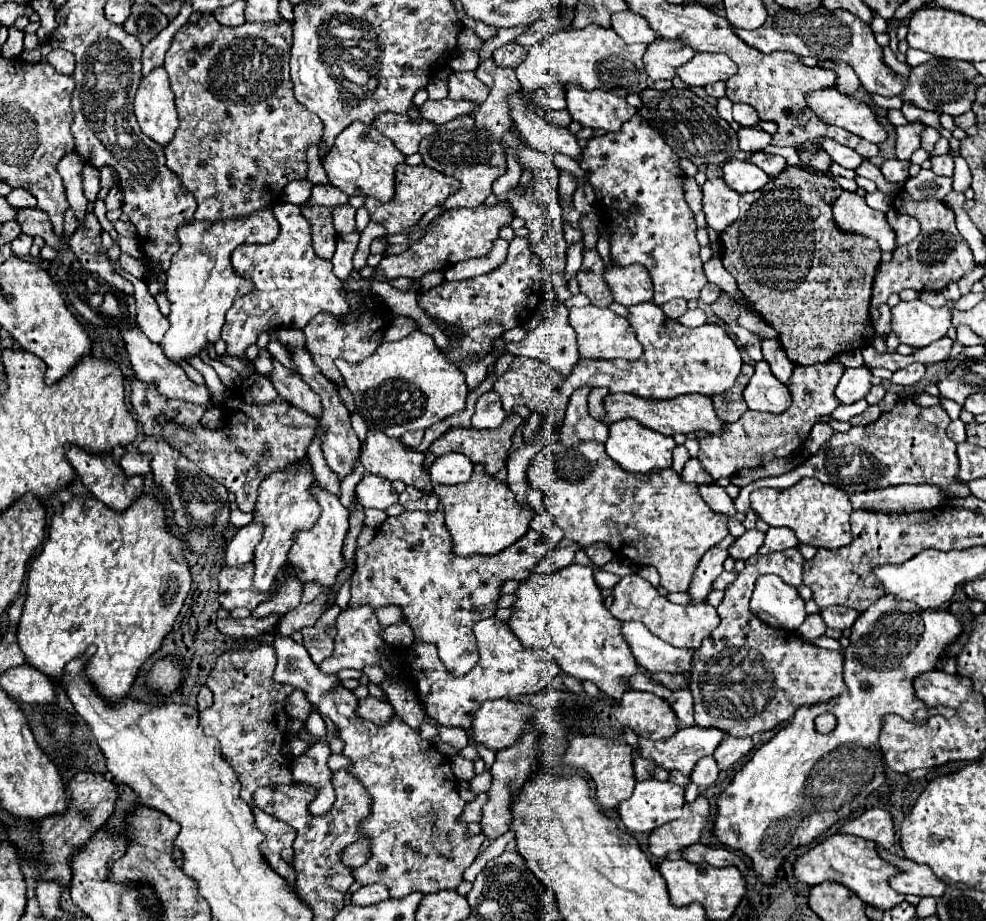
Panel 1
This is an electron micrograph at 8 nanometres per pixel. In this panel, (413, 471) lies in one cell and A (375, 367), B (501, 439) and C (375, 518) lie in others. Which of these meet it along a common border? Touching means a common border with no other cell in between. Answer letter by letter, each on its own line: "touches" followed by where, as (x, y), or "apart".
A: touches (384, 433)
B: touches (423, 463)
C: apart

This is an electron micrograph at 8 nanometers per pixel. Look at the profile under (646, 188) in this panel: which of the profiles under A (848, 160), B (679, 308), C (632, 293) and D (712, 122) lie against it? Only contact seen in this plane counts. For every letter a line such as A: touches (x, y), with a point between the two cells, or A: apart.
A: apart
B: touches (673, 298)
C: touches (642, 266)
D: touches (660, 134)

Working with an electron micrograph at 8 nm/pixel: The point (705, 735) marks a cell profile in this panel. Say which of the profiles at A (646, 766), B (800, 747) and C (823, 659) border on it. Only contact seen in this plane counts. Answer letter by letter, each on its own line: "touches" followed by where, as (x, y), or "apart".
A: touches (653, 761)
B: apart
C: touches (712, 727)

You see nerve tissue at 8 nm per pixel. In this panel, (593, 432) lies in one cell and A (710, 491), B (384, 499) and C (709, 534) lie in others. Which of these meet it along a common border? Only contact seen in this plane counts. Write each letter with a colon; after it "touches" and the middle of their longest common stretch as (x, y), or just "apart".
A: apart
B: apart
C: touches (578, 443)

